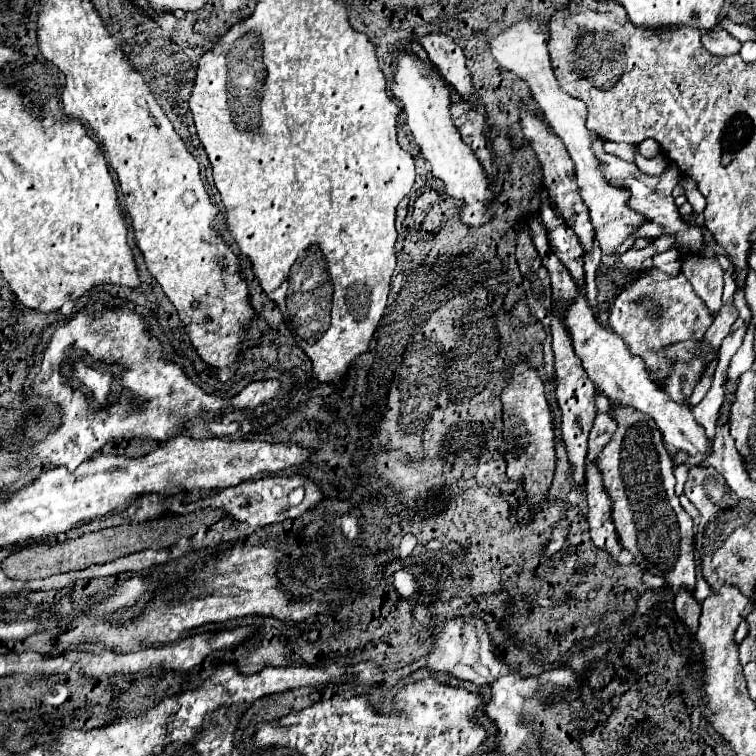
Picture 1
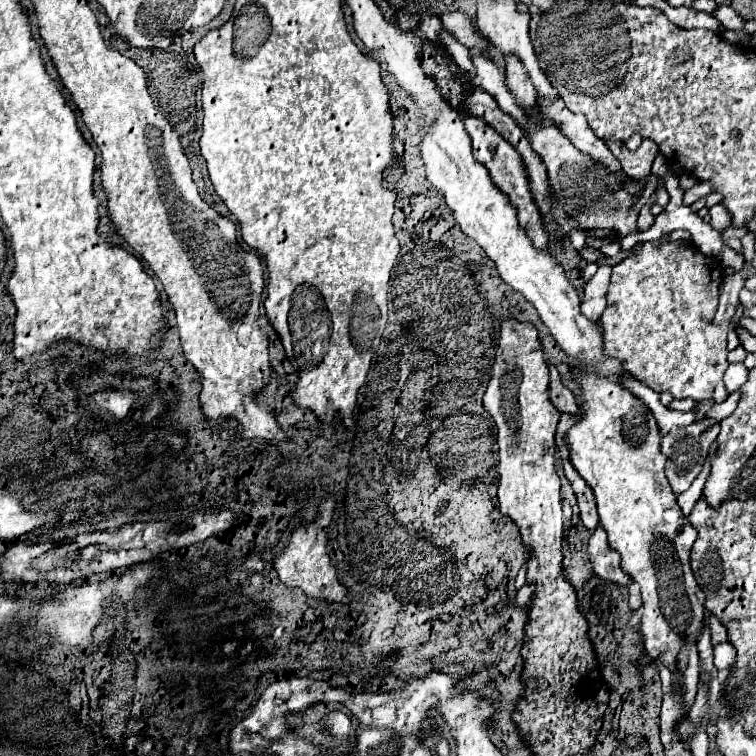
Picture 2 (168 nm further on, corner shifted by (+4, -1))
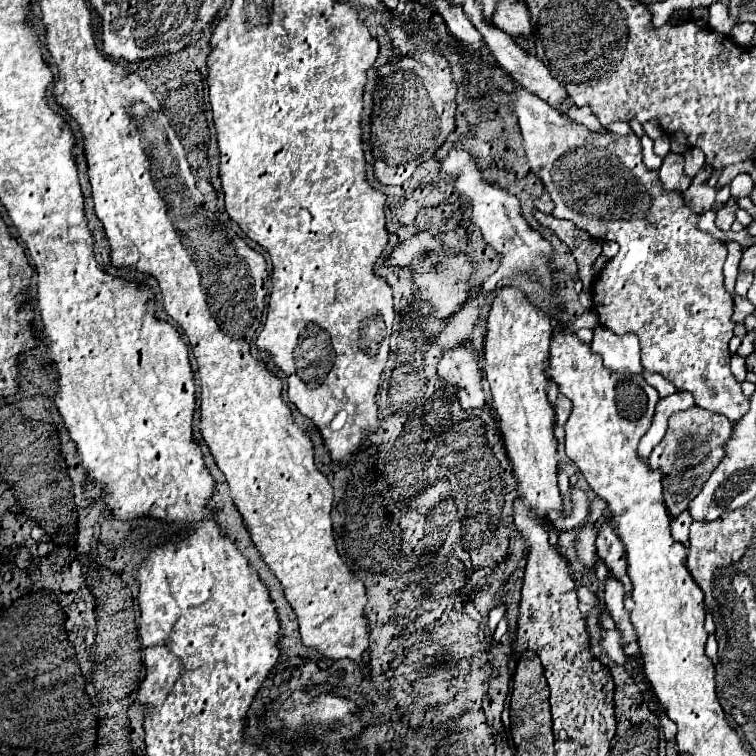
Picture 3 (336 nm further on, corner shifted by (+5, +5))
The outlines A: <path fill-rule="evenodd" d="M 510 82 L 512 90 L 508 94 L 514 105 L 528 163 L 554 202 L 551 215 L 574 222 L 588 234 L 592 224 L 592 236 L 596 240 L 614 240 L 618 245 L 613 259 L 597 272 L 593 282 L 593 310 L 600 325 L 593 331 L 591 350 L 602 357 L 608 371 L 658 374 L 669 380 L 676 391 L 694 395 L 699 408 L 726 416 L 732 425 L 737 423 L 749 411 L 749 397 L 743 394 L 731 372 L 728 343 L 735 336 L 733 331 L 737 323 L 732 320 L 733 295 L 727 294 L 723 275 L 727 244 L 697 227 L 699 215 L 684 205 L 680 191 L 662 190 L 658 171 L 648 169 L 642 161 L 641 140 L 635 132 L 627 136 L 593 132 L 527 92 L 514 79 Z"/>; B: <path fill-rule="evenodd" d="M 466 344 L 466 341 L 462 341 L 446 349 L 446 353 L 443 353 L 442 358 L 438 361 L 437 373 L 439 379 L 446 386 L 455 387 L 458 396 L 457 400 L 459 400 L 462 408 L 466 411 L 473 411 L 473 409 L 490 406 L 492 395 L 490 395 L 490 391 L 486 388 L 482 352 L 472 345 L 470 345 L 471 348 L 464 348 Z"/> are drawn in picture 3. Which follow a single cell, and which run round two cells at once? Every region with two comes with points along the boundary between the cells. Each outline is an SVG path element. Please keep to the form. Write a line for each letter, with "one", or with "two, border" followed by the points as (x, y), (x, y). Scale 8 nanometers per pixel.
A: two, border (600, 325), (618, 335), (631, 332), (638, 340), (640, 363), (645, 370)
B: one

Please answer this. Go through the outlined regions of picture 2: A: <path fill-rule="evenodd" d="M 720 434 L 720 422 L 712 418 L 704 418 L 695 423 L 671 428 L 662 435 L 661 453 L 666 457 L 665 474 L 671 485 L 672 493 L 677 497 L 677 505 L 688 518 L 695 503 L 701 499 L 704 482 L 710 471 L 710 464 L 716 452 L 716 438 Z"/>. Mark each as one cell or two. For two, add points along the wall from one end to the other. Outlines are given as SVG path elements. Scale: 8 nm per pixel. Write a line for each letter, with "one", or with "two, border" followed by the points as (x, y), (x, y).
A: two, border (715, 442), (710, 446), (708, 456), (699, 475), (686, 490), (675, 496)

